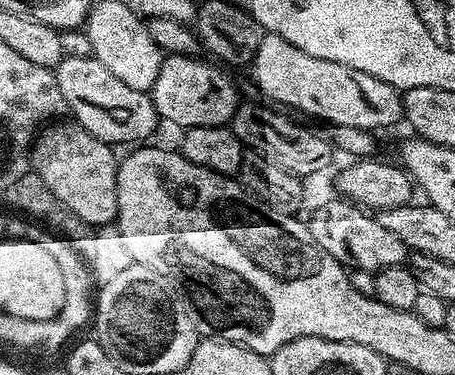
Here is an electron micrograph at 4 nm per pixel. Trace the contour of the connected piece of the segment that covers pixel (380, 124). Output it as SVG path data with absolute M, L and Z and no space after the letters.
M264 33L249 67L255 86L272 103L288 111L300 110L311 118L320 118L323 124L336 126L349 124L349 128L361 128L368 132L387 130L404 121L403 95L396 87L381 81L369 72L337 64L337 60L321 60L321 56L309 56L301 52L297 44L289 44L276 34Z

